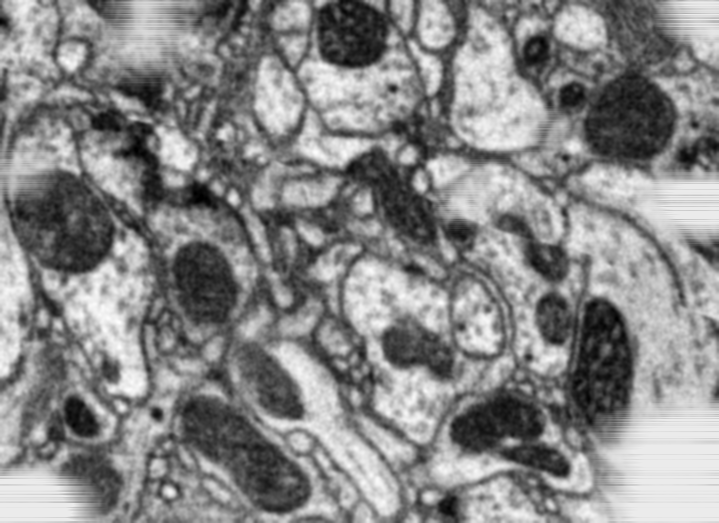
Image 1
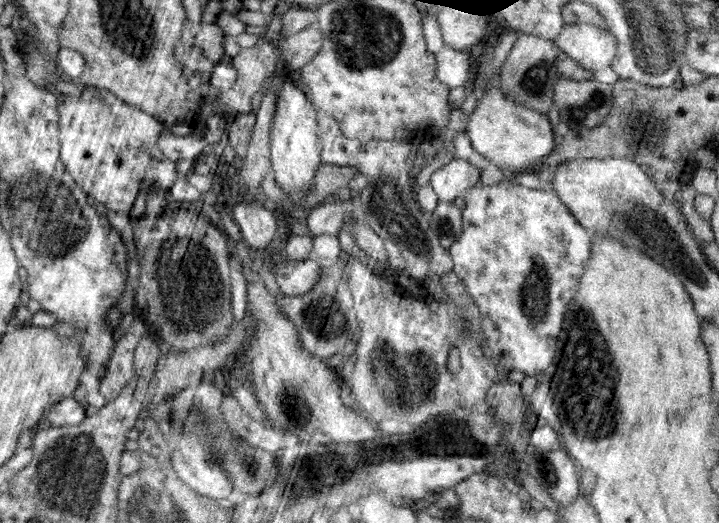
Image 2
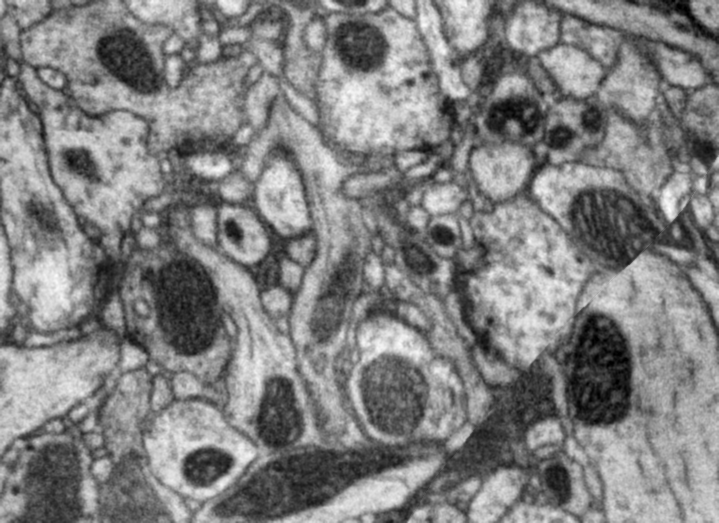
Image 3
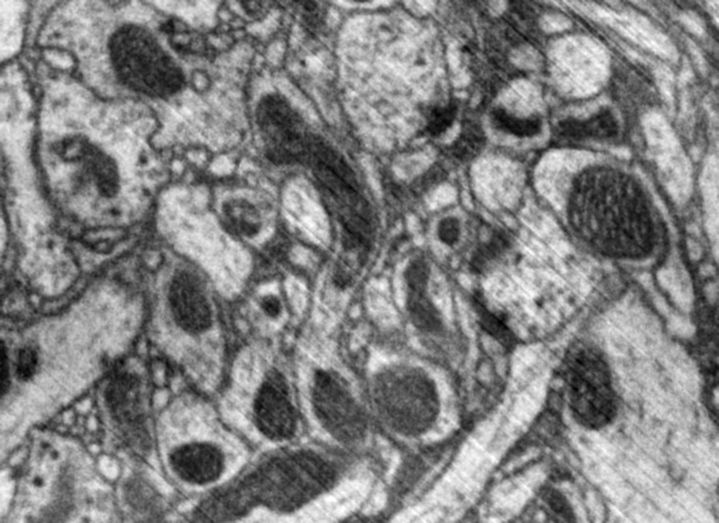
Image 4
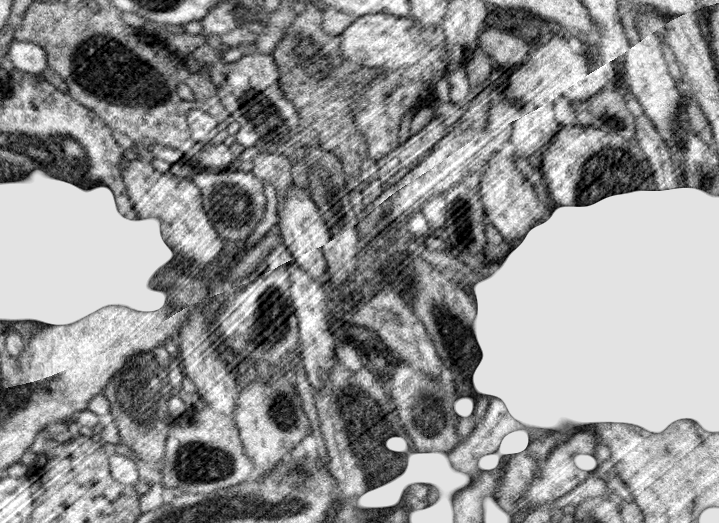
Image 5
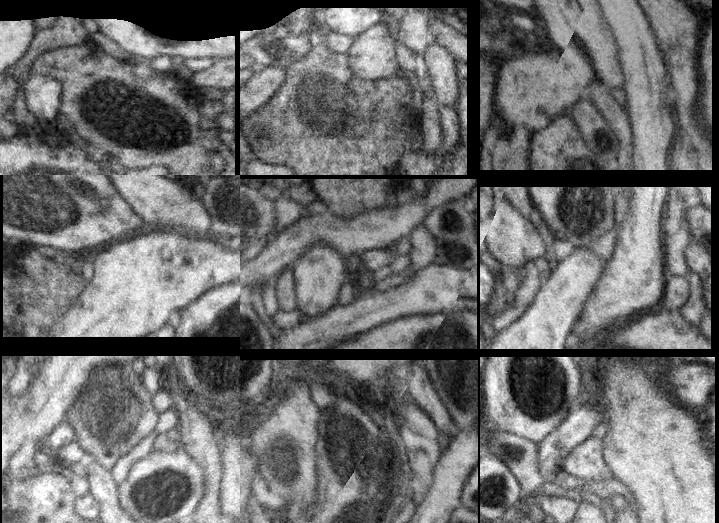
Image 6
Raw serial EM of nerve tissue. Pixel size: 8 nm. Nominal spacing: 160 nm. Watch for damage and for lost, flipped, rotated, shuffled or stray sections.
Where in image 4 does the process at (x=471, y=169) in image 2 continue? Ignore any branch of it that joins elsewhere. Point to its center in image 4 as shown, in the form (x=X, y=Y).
(x=445, y=194)

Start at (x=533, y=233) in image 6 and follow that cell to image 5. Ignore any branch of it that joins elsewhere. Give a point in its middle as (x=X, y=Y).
(x=509, y=202)

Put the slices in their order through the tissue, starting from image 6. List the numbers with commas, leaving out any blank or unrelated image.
6, 5, 4, 3, 2, 1

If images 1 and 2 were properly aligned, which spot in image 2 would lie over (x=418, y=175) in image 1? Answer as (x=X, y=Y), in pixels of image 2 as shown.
(x=432, y=180)

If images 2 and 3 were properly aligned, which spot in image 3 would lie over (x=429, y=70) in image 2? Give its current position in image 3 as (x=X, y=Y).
(x=424, y=82)

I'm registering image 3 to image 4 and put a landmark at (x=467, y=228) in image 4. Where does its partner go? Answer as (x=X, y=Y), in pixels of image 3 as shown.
(x=465, y=235)

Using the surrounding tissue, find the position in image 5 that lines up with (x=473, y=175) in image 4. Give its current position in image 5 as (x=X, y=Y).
(x=482, y=163)

